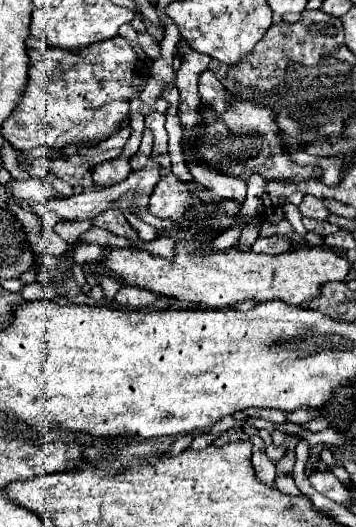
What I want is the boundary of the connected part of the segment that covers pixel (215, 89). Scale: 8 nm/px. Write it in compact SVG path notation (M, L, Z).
M204 69L200 73L198 87L200 87L204 105L208 105L210 109L216 109L216 111L226 111L226 107L228 107L226 89L222 87L222 83L216 79L216 75L210 69Z

